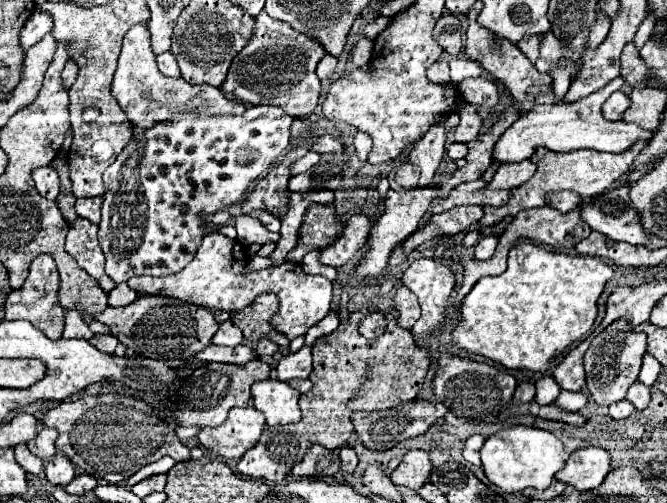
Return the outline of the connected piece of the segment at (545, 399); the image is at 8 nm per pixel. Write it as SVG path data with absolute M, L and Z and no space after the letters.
M544 376L536 382L536 396L534 402L538 402L540 406L552 404L556 400L556 396L560 394L560 386L554 382L552 376Z

